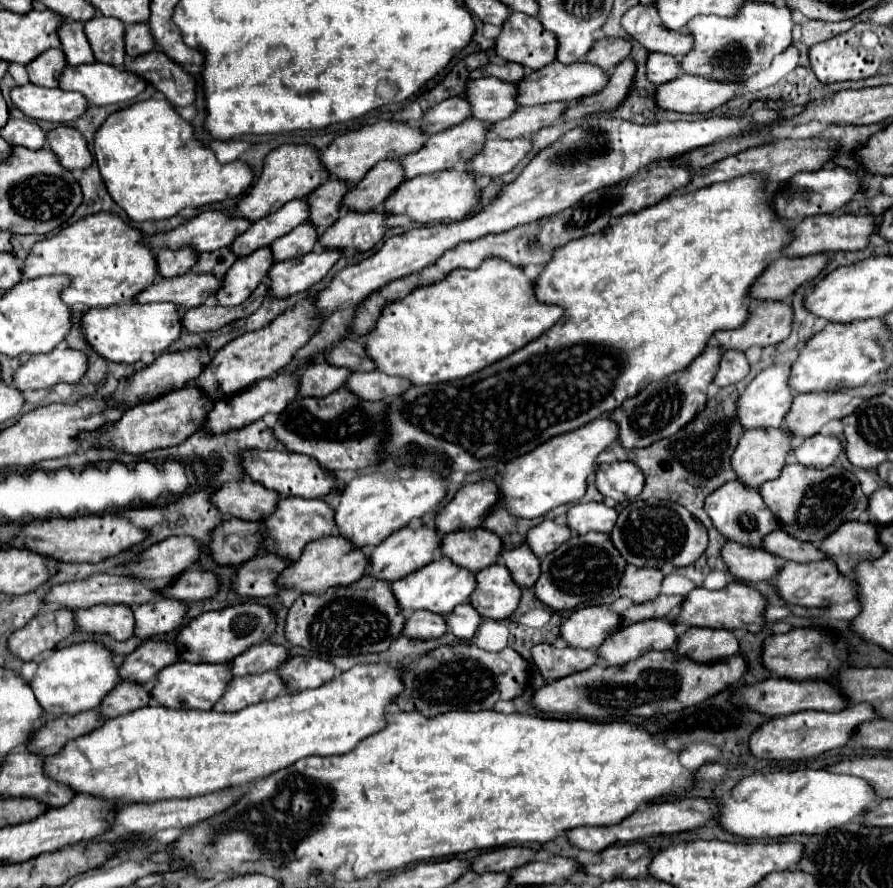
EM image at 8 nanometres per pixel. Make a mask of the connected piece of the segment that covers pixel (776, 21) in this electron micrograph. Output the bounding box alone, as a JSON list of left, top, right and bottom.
[681,2,793,82]

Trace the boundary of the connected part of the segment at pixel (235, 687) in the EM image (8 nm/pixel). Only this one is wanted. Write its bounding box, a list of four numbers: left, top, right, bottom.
[213,670,285,712]

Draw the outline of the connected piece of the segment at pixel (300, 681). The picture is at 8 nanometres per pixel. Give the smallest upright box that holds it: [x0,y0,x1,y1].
[275,656,335,692]

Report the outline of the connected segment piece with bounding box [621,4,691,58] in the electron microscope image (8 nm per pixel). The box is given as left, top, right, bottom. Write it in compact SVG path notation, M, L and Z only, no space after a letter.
M637 4L621 20L627 34L639 40L649 52L663 52L683 58L691 50L691 34L685 30L673 32L659 22L655 4Z

